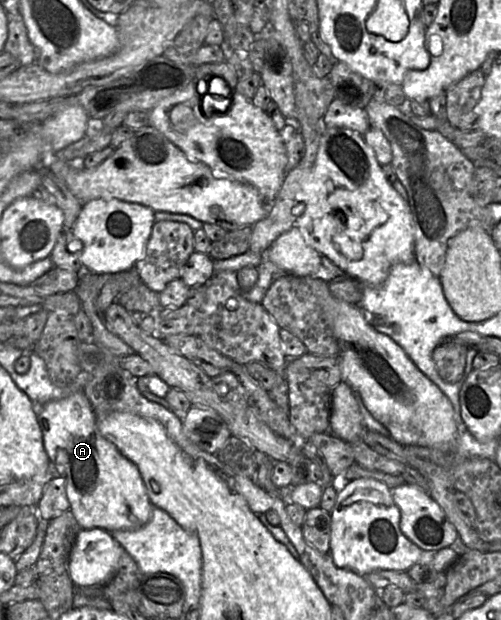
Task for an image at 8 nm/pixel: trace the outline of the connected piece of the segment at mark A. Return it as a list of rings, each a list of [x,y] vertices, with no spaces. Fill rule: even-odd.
[[[83,391],[42,405],[35,405],[35,413],[42,431],[45,451],[54,466],[54,474],[64,478],[70,503],[69,511],[82,529],[134,530],[149,522],[153,505],[137,466],[99,432],[97,415]]]

